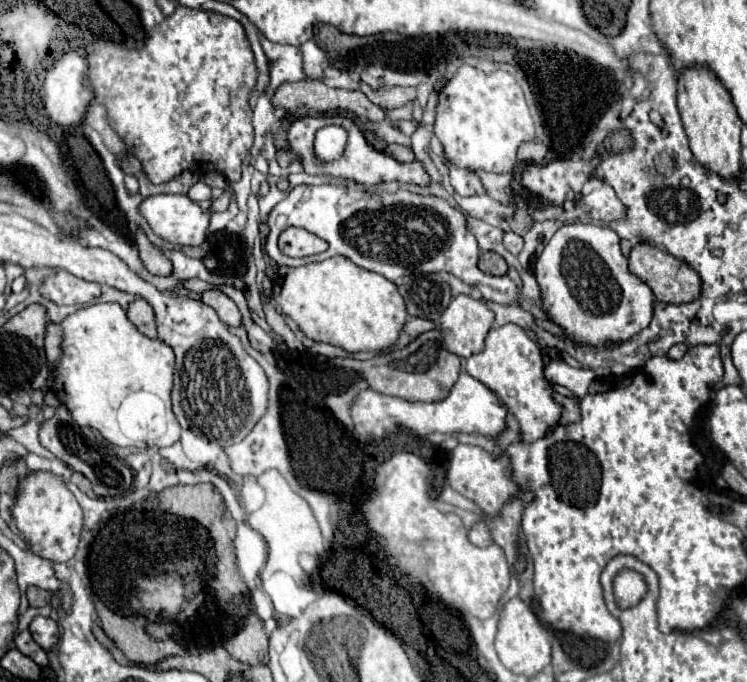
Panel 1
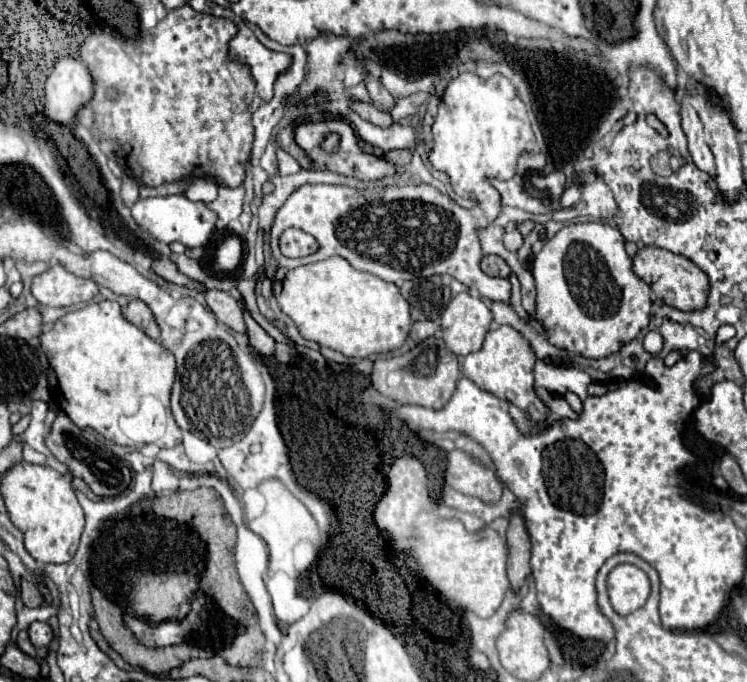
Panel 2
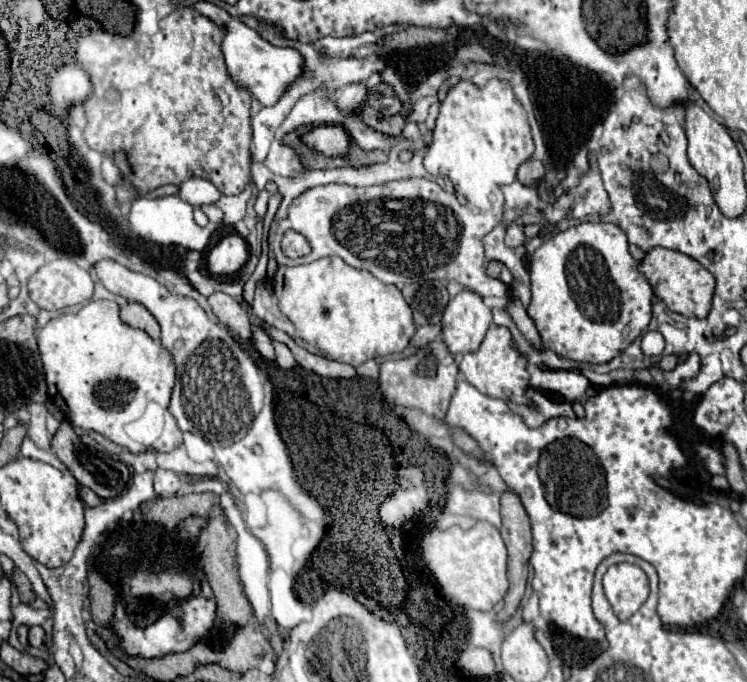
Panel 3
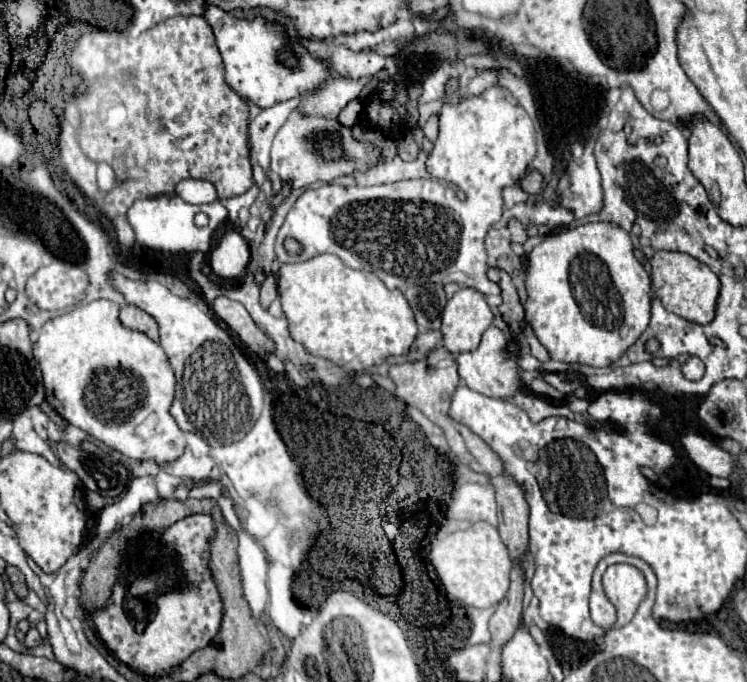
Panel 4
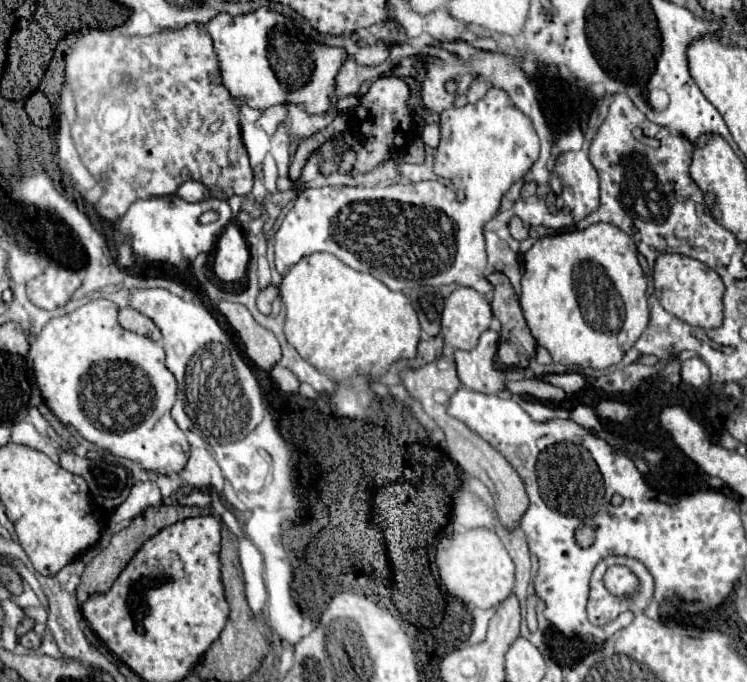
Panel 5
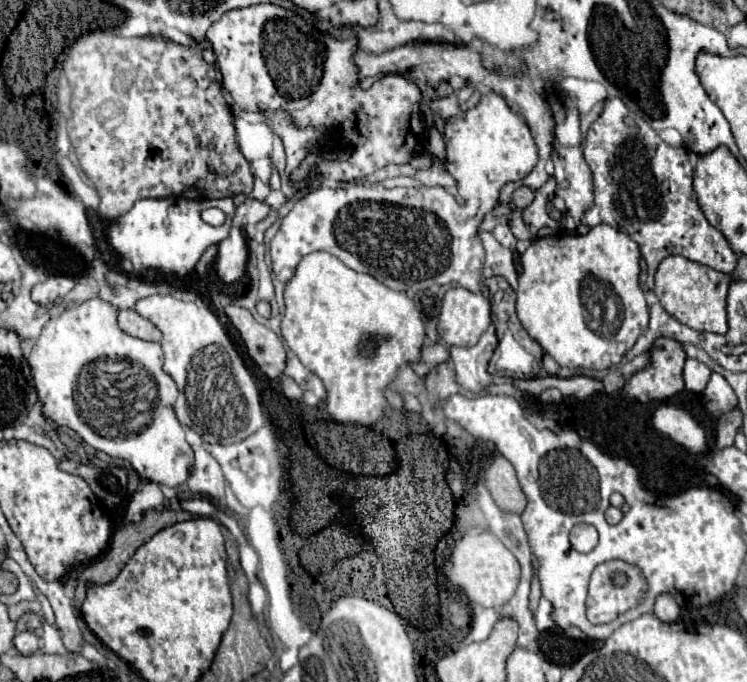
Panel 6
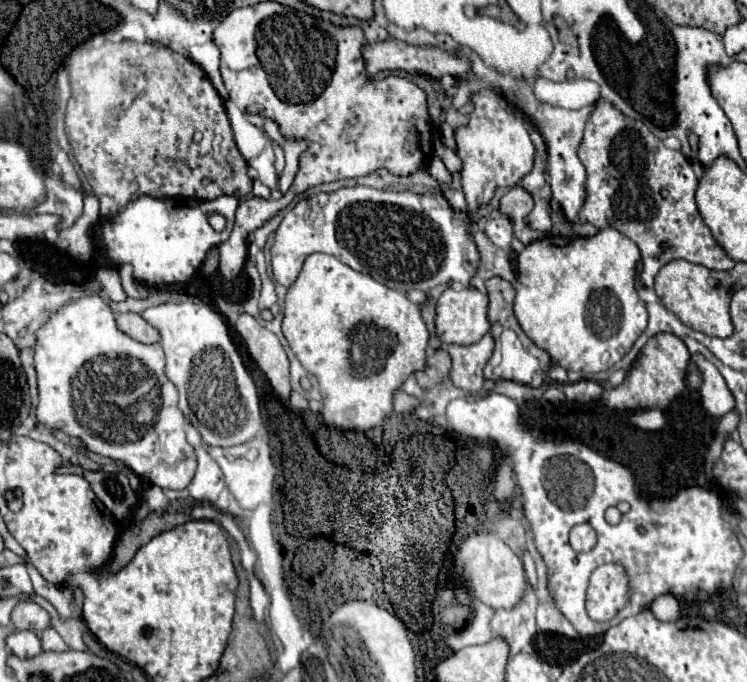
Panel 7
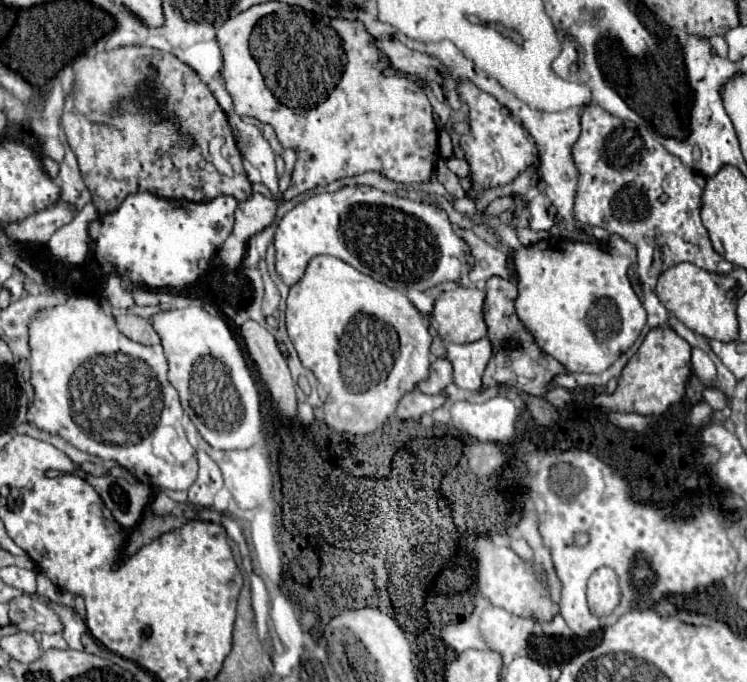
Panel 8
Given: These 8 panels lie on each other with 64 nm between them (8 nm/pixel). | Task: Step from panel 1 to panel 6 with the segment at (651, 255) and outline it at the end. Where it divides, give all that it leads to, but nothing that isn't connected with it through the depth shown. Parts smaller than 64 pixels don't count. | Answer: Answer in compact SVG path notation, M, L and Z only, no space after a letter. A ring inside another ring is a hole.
M668 256L660 262L656 270L656 288L660 304L668 314L678 318L682 324L694 330L706 332L726 332L726 292L728 292L728 276L716 272L704 264L692 262L684 256Z

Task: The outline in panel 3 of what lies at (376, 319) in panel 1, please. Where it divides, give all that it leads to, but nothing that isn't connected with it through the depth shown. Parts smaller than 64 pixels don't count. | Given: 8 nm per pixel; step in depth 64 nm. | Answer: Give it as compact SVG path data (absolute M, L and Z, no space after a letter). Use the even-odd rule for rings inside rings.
M338 256L322 258L312 264L304 264L304 266L280 268L274 276L274 284L276 284L278 306L290 318L290 322L296 326L296 334L304 342L318 346L322 352L326 352L330 358L334 358L338 362L358 366L364 360L370 360L376 356L388 356L388 354L402 352L414 334L412 310L406 304L406 300L402 298L400 290L396 286L376 280L370 272L348 266Z

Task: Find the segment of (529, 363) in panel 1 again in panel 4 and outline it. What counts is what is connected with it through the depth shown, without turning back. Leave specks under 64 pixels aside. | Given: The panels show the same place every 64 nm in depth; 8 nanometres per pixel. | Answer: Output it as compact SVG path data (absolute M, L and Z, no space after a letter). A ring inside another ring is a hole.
M490 326L484 332L482 342L480 342L480 346L476 350L458 354L456 362L458 362L458 374L464 380L464 384L470 386L472 390L484 394L484 396L512 398L522 388L520 366L518 366L516 358L512 356L512 352L508 350L508 340L504 338L504 332L500 328L496 328L496 326Z

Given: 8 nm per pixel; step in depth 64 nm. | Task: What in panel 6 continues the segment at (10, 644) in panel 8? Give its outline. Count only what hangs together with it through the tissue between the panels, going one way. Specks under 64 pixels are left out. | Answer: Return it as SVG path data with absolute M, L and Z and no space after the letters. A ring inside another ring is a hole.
M18 632L14 636L14 646L18 648L20 654L34 654L40 650L42 642L34 632Z

